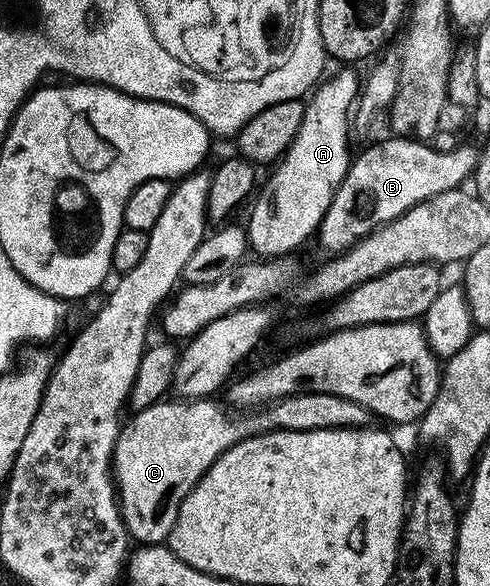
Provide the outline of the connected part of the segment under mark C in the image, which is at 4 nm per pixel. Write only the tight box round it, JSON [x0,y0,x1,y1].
[113,393,371,545]

